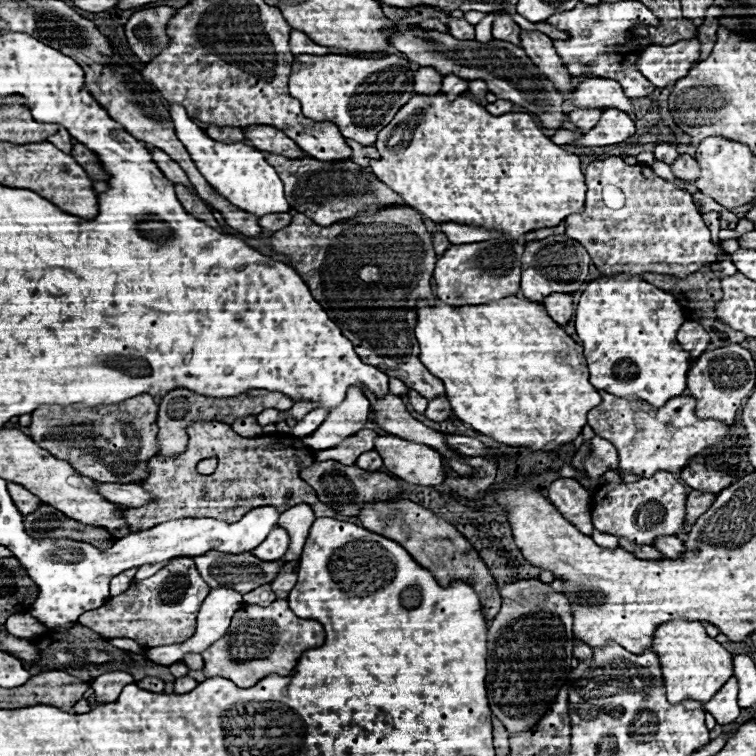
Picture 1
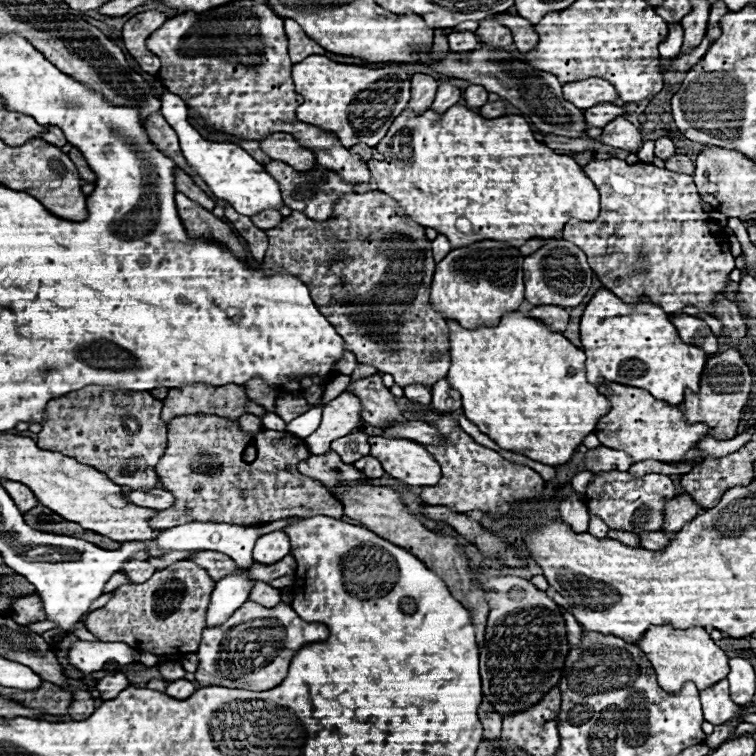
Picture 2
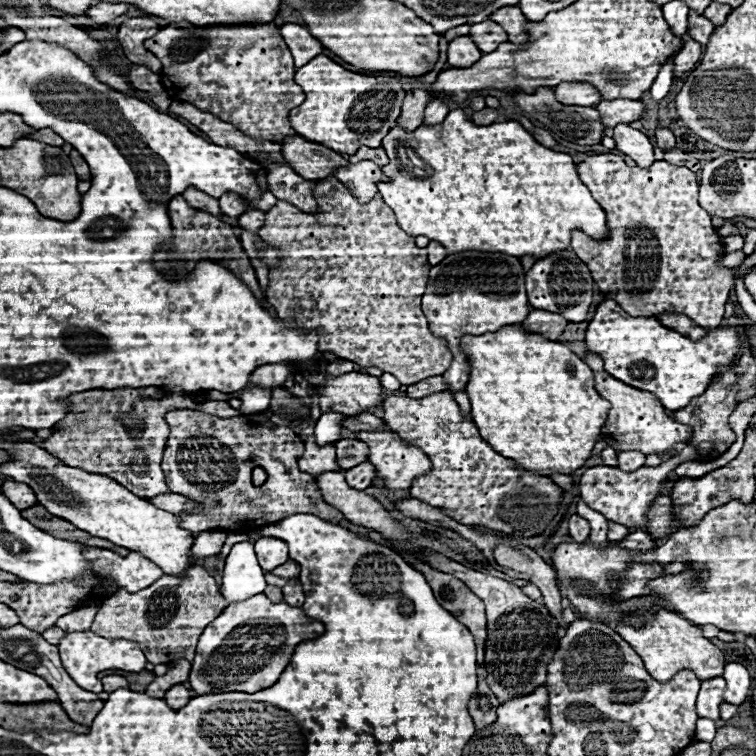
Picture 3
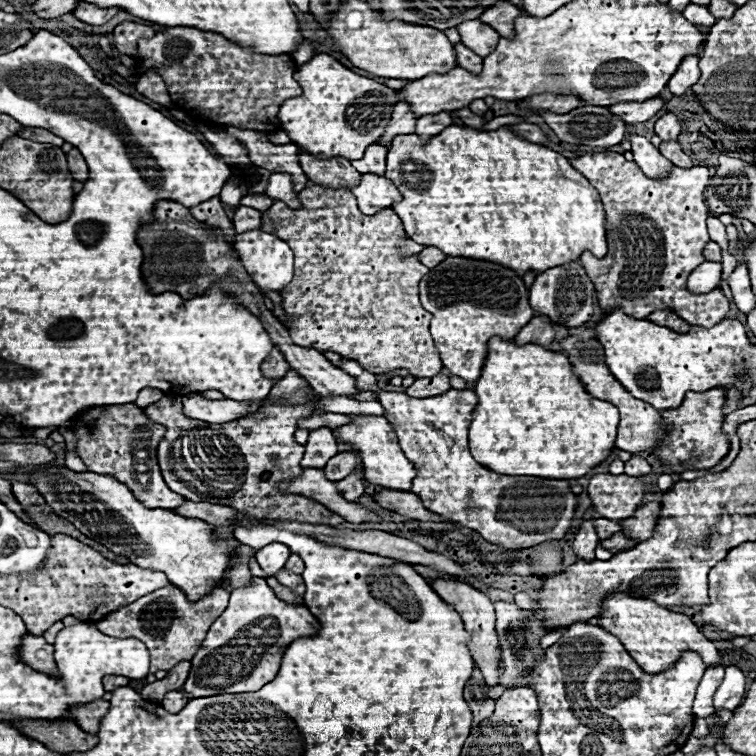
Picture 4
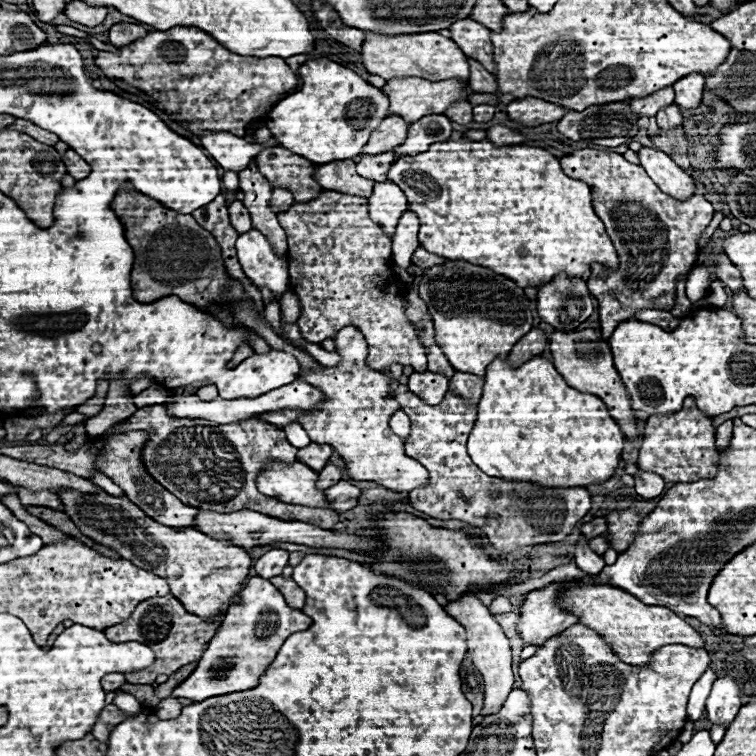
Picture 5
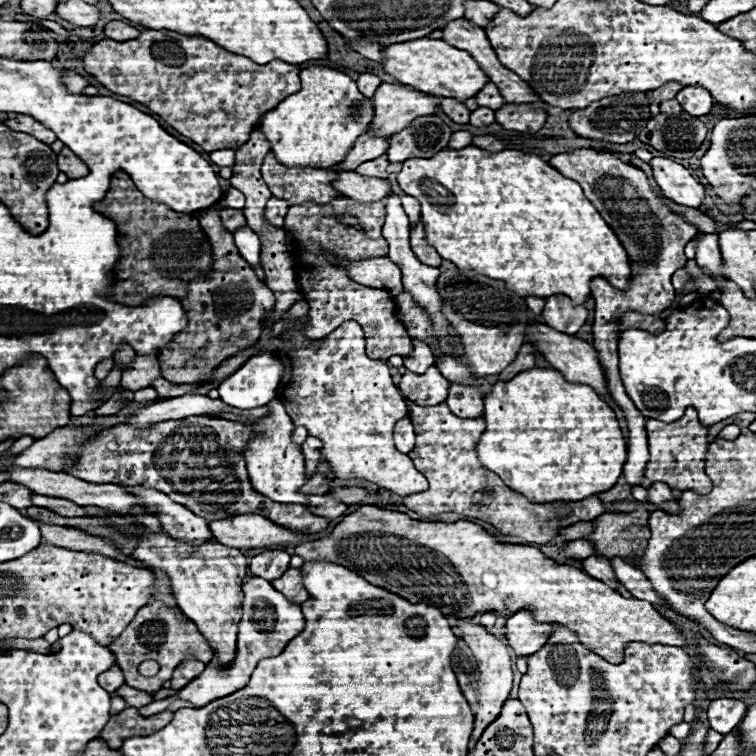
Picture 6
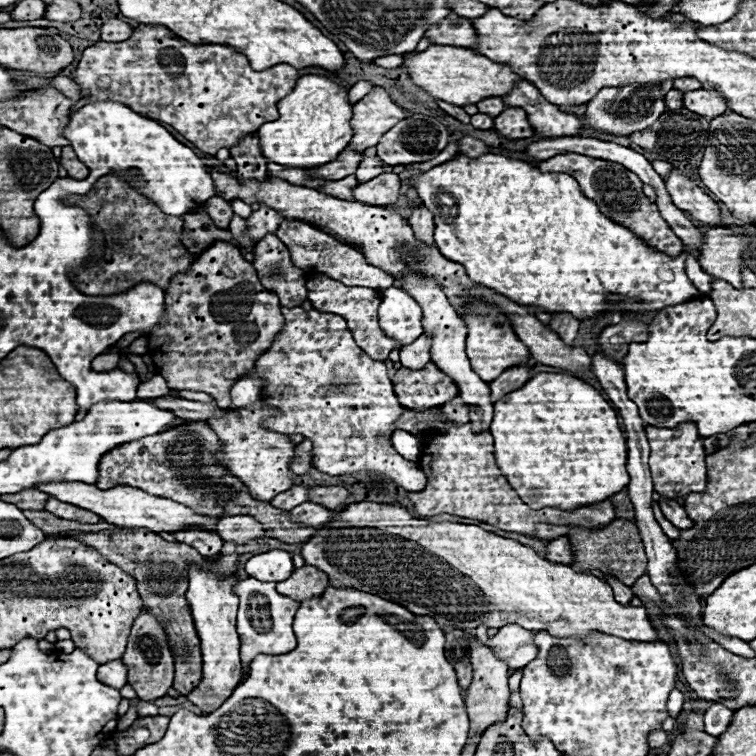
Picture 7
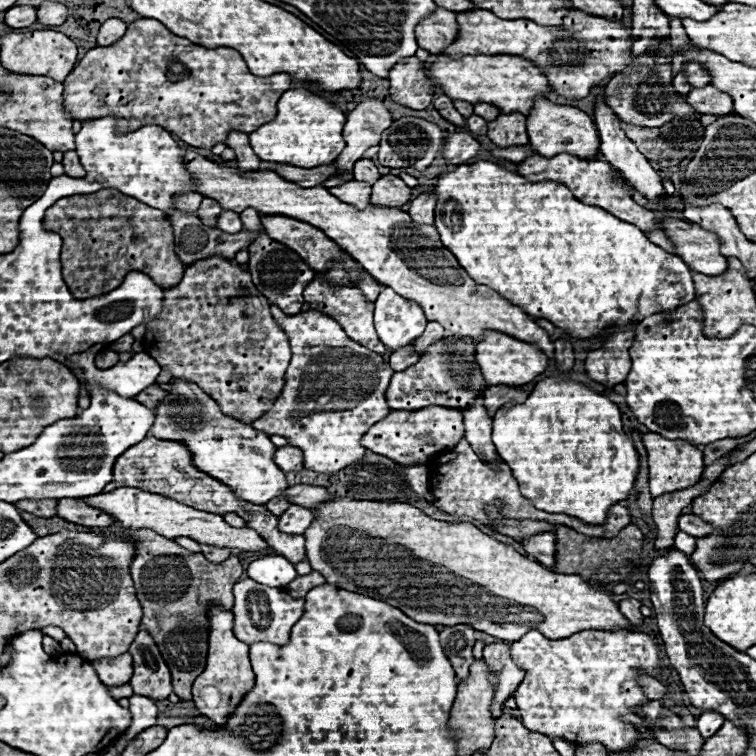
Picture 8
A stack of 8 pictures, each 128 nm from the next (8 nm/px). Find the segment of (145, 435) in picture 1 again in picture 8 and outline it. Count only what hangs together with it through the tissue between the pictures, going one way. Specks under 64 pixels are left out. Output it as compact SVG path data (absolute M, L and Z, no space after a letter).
M200 544L200 552L214 564L220 564L222 560L226 560L232 554L230 548L214 548L210 544Z

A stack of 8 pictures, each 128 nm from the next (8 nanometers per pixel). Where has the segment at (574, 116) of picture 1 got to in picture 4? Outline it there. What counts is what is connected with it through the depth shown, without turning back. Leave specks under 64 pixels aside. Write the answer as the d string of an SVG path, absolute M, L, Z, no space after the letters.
M654 98L654 100L644 100L638 104L612 104L610 112L618 118L622 118L626 124L638 124L650 120L662 106L664 98Z

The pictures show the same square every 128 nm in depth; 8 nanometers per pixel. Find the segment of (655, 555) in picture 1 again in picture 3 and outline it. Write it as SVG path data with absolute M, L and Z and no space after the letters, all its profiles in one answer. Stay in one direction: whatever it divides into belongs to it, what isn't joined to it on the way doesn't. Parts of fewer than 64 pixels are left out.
M610 524L610 526L608 526L608 540L610 540L610 542L620 542L620 540L624 540L628 534L630 534L630 530L628 530L628 528L622 528L620 524Z

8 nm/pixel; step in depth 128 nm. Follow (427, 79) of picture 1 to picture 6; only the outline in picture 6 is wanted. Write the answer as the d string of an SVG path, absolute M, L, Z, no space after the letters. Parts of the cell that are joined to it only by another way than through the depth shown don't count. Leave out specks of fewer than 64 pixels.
M366 132L362 134L354 148L350 150L350 154L346 156L346 160L338 166L334 166L334 170L340 170L340 168L356 168L358 164L366 162L366 160L374 160L382 154L386 154L388 150L388 144L390 144L390 138L380 138L380 136L372 136L374 132Z

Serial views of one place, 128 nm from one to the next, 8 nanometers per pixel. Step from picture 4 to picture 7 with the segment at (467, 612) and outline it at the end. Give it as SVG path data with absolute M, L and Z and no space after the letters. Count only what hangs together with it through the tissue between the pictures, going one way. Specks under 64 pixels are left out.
M470 636L470 660L474 666L474 680L464 694L464 700L466 700L466 710L470 716L468 744L476 744L488 726L492 726L498 720L504 720L508 712L510 688L508 688L508 666L504 664L504 660L496 658L492 648L478 642L474 636Z

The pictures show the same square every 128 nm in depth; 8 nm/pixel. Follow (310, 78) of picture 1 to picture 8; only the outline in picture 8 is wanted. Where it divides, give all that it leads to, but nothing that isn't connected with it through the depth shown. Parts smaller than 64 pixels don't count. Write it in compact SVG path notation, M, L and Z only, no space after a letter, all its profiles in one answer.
M292 88L278 100L278 116L250 134L250 144L256 156L264 162L292 164L298 168L316 168L330 164L344 148L342 126L346 116L324 96L308 88Z

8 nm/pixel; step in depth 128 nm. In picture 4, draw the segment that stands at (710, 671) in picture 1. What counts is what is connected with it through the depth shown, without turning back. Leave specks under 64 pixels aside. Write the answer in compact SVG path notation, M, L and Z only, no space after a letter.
M614 592L602 600L602 614L600 626L612 632L614 636L620 638L620 642L626 646L630 656L638 662L638 666L648 672L648 674L660 674L668 668L672 668L682 652L694 650L702 656L706 666L716 666L720 664L720 654L716 646L704 638L704 634L694 626L694 622L686 614L672 612L664 606L658 606L652 600L644 598L632 598L622 592Z

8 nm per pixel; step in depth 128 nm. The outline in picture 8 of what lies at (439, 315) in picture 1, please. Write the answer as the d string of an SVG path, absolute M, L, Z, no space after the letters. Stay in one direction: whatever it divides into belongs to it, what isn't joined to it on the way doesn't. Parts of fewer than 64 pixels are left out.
M558 376L540 380L524 404L504 406L494 414L492 440L500 458L512 468L522 496L538 510L576 516L584 524L602 524L608 512L606 508L632 494L638 472L638 452L622 428L620 410L606 396L582 382L562 380Z

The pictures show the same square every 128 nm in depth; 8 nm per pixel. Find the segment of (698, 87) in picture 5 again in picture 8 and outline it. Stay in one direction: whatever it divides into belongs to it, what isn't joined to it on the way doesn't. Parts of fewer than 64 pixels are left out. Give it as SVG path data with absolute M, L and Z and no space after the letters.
M714 86L706 88L692 88L686 96L686 102L700 114L714 114L714 116L726 116L732 114L732 98Z

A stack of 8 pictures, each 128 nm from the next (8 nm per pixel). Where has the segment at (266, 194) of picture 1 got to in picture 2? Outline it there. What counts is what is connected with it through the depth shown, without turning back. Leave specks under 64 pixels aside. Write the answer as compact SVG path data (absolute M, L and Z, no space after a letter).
M166 92L160 100L163 116L180 138L180 146L186 162L204 178L204 182L218 198L228 200L236 208L236 212L244 216L252 216L264 210L280 210L284 206L278 182L246 150L242 150L236 144L220 144L220 142L204 140L188 121L188 106L178 95Z

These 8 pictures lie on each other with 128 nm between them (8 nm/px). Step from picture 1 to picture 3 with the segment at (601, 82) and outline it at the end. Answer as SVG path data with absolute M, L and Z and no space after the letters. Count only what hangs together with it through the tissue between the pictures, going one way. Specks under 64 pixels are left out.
M558 84L556 98L570 106L596 106L602 96L592 84Z

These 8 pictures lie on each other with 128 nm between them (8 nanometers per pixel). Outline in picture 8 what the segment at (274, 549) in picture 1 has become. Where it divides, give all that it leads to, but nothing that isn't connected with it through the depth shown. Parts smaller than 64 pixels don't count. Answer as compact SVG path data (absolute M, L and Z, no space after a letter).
M280 554L262 556L254 562L250 562L246 572L252 580L266 584L266 586L278 586L278 588L284 588L288 582L292 582L296 578L294 564Z

